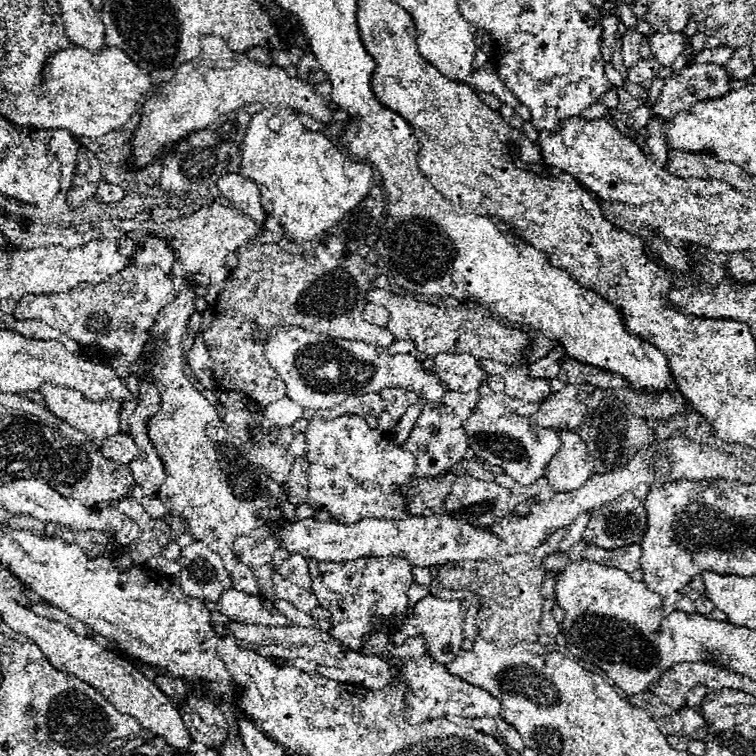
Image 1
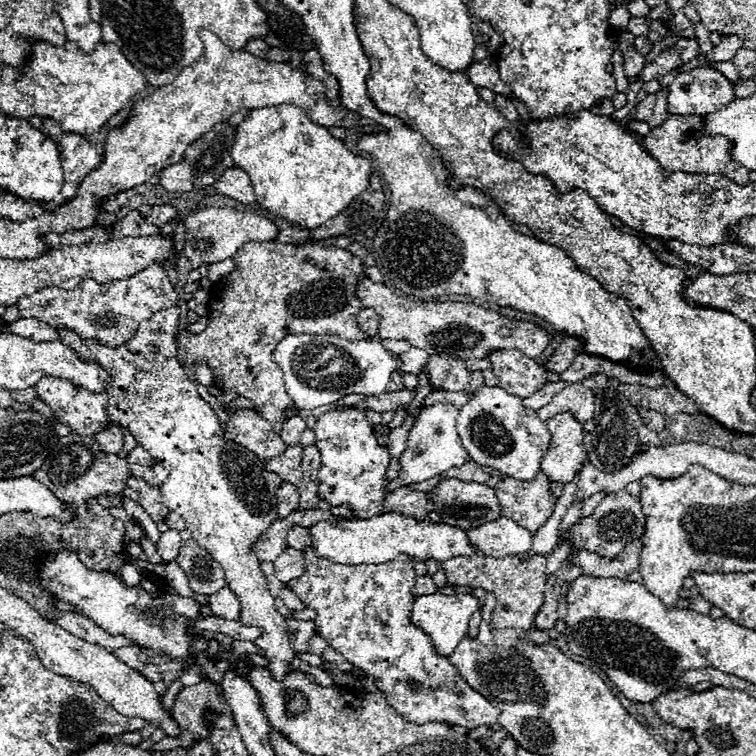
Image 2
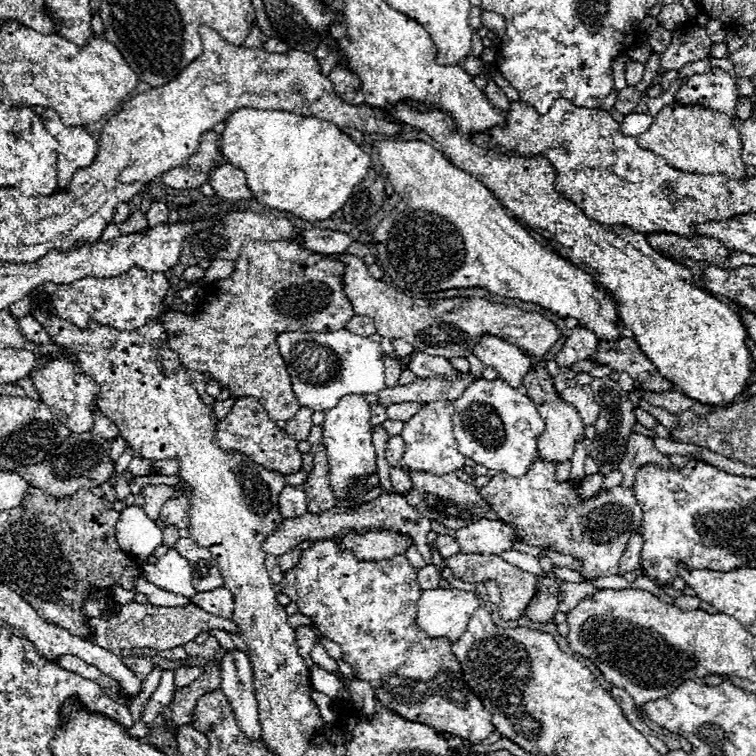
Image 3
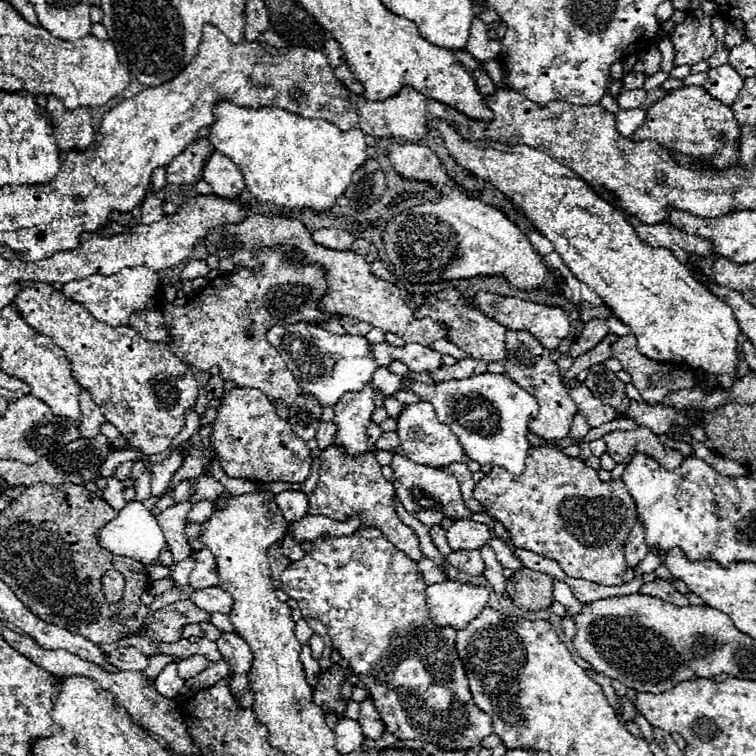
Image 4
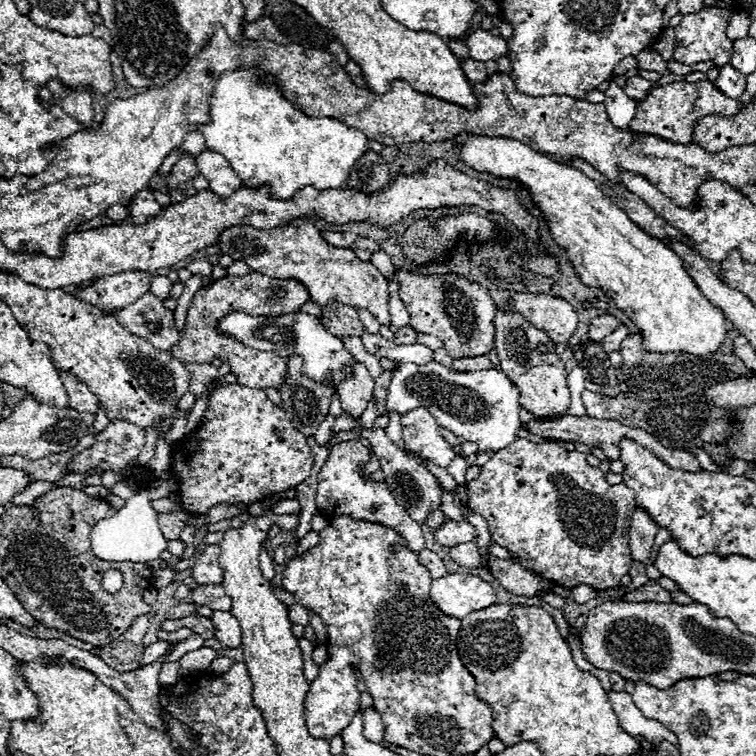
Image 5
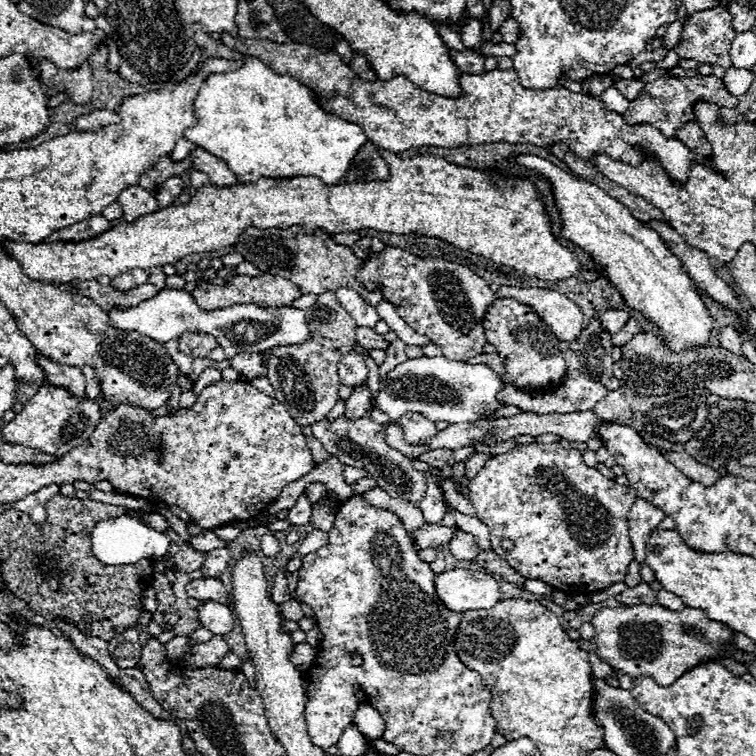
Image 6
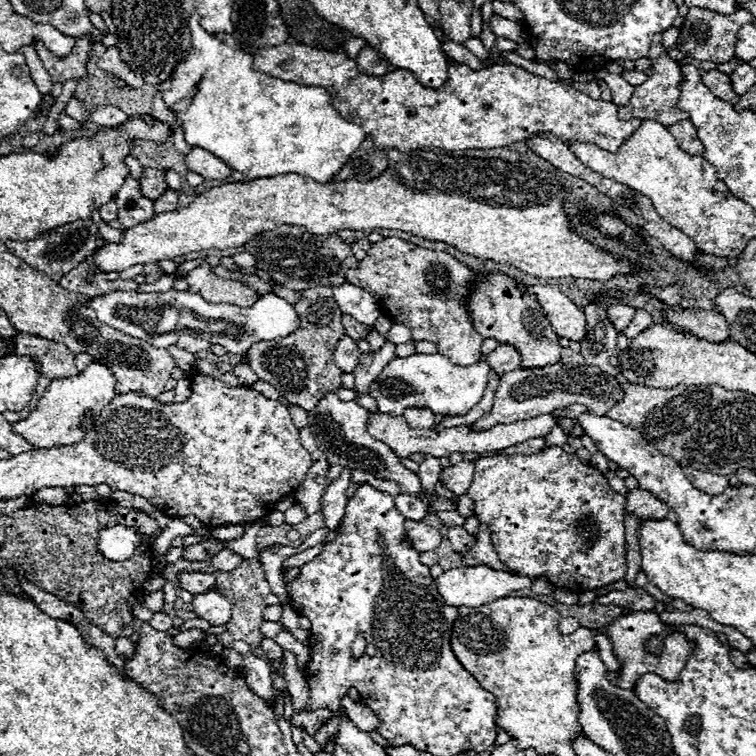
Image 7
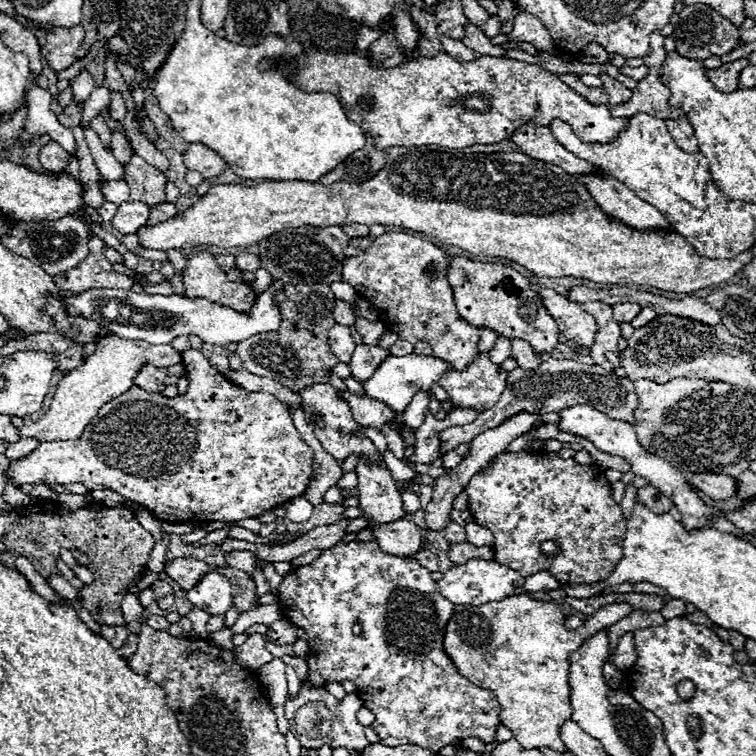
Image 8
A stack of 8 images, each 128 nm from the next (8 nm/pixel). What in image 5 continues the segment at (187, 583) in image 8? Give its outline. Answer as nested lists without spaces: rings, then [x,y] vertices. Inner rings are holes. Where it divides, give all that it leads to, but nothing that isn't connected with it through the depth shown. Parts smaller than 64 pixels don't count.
[[[202,584],[192,590],[192,602],[198,606],[206,606],[210,610],[228,612],[232,606],[230,596],[224,592],[222,584]]]

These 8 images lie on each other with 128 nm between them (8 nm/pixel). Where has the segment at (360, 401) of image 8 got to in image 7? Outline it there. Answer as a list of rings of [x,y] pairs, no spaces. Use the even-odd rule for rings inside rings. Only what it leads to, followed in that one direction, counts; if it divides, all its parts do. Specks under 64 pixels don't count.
[[[370,414],[370,434],[374,434],[374,438],[386,442],[400,458],[408,458],[410,454],[432,454],[434,458],[444,458],[450,456],[452,452],[492,452],[492,450],[504,450],[510,448],[518,442],[524,442],[528,438],[538,438],[538,436],[546,436],[554,426],[558,426],[558,418],[554,418],[552,414],[544,414],[544,416],[536,416],[536,418],[528,418],[528,420],[520,420],[520,422],[512,422],[512,424],[496,424],[488,430],[472,430],[472,424],[466,426],[454,426],[454,428],[444,428],[440,432],[434,430],[414,430],[406,424],[406,420],[402,416],[394,418],[390,414]]]

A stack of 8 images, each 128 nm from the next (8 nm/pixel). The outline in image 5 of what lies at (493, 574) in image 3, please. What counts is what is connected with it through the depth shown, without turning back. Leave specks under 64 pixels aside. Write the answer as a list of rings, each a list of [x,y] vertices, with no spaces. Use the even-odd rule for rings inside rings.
[[[466,542],[466,544],[458,544],[458,546],[450,548],[450,556],[456,564],[460,564],[464,568],[480,566],[480,552],[478,552],[476,542]]]

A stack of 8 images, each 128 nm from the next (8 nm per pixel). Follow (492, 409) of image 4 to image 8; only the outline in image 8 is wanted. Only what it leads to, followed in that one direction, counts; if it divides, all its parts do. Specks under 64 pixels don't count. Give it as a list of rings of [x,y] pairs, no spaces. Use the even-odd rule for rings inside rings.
[[[498,338],[496,346],[490,352],[490,360],[492,362],[504,362],[508,358],[508,354],[510,354],[510,340],[508,338]],[[408,354],[408,356],[388,356],[380,368],[364,382],[364,390],[370,398],[390,406],[394,412],[404,412],[404,408],[410,404],[412,396],[418,390],[424,390],[426,394],[434,396],[438,402],[452,402],[452,398],[446,394],[446,390],[440,386],[440,378],[444,372],[454,370],[448,362],[442,362],[440,358],[434,356],[424,356],[424,354]]]

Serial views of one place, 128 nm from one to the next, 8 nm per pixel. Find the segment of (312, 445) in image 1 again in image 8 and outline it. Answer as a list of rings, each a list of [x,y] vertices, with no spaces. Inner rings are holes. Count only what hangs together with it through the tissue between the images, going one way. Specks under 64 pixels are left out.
[[[336,324],[336,326],[330,330],[330,348],[332,348],[332,354],[334,354],[340,362],[350,364],[356,344],[354,344],[354,340],[352,340],[352,336],[350,336],[350,328],[348,328],[348,326]]]

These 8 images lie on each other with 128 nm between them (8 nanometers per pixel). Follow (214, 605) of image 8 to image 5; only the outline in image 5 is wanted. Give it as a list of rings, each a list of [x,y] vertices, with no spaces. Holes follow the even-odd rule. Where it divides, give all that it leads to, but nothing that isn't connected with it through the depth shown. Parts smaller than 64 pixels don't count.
[[[214,612],[212,616],[216,628],[216,640],[224,648],[238,648],[242,646],[242,630],[238,620],[230,612]]]

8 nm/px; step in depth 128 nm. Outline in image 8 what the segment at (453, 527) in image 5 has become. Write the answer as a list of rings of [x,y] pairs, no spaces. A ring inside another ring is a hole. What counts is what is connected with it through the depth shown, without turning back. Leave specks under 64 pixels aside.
[[[398,520],[386,526],[378,526],[374,532],[362,530],[360,534],[348,534],[344,536],[344,542],[348,540],[372,540],[376,538],[382,550],[398,556],[414,556],[418,550],[426,548],[426,540],[422,536],[422,528],[416,526],[410,520]]]

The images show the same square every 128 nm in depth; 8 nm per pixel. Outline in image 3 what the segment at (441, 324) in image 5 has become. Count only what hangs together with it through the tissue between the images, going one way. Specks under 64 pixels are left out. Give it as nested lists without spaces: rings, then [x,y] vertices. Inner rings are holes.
[[[484,336],[478,342],[474,356],[482,360],[486,366],[492,366],[498,372],[498,378],[506,380],[514,388],[522,386],[522,378],[532,368],[532,362],[528,356],[524,356],[516,346],[496,336]]]

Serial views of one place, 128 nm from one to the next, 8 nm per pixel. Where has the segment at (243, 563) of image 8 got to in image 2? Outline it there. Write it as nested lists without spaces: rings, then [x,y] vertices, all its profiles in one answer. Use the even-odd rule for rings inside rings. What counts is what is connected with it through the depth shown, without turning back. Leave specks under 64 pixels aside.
[[[192,538],[182,542],[176,562],[186,574],[194,594],[208,596],[216,594],[220,588],[226,586],[226,576],[222,566]]]

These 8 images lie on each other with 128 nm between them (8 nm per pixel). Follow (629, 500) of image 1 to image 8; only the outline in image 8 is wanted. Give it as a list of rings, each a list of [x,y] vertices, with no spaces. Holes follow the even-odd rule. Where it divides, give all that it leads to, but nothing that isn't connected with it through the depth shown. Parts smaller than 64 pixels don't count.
[[[538,450],[538,452],[502,452],[498,454],[490,464],[488,468],[484,468],[482,472],[474,474],[472,480],[468,482],[466,486],[466,494],[468,494],[468,510],[474,518],[476,524],[488,528],[494,536],[494,556],[498,562],[502,562],[504,566],[516,570],[518,574],[522,574],[524,578],[540,572],[540,570],[548,570],[560,584],[590,584],[590,582],[602,582],[606,580],[614,568],[618,566],[618,562],[622,560],[622,540],[624,540],[624,532],[626,532],[626,520],[622,516],[622,508],[620,504],[616,504],[612,500],[612,488],[604,476],[604,468],[598,466],[598,464],[590,464],[590,466],[582,466],[578,464],[574,458],[560,458],[556,452],[546,452],[546,450]],[[544,540],[554,540],[558,546],[560,546],[560,554],[558,556],[546,556],[542,554],[540,550],[540,542]]]

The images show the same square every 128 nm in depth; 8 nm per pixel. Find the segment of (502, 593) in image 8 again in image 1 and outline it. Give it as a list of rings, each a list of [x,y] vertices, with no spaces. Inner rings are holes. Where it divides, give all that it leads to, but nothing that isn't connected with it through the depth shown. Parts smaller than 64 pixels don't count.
[[[428,594],[410,608],[410,612],[406,614],[406,618],[400,624],[400,634],[404,638],[422,636],[428,656],[438,664],[446,664],[446,662],[454,660],[454,656],[460,652],[460,646],[464,642],[462,622],[464,622],[468,608],[470,608],[470,604],[466,600],[442,600],[442,598]]]

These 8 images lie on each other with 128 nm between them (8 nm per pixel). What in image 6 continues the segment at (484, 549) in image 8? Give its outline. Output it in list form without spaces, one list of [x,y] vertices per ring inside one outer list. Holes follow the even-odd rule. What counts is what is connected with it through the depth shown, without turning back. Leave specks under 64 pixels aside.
[[[482,550],[482,552],[478,554],[478,558],[476,558],[476,564],[478,564],[480,568],[486,568],[488,572],[500,576],[502,580],[506,580],[506,582],[510,582],[510,584],[524,586],[524,582],[526,582],[526,578],[524,578],[522,574],[518,574],[504,558],[500,558],[498,554],[494,554],[492,550]]]

